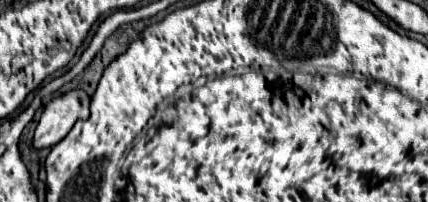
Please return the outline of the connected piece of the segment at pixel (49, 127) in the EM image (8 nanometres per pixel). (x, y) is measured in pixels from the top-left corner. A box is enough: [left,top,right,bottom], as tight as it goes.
[33,90,89,148]

